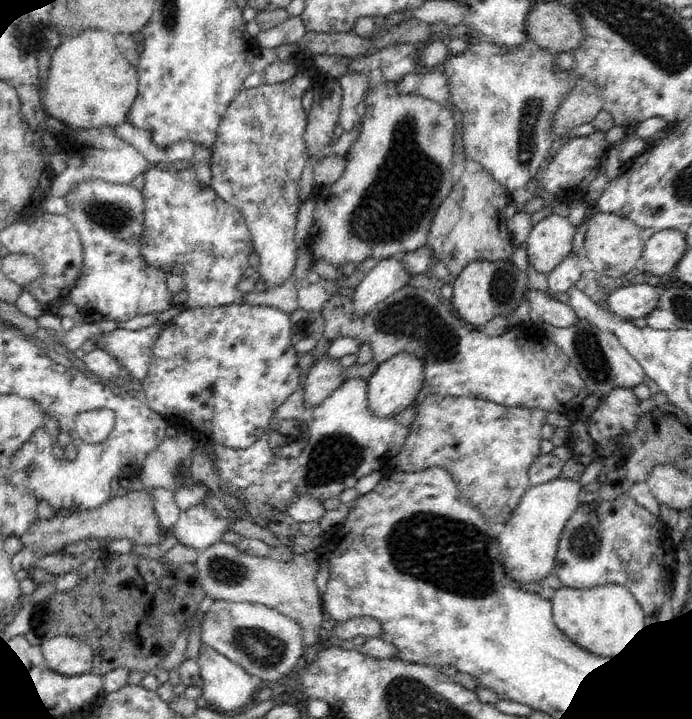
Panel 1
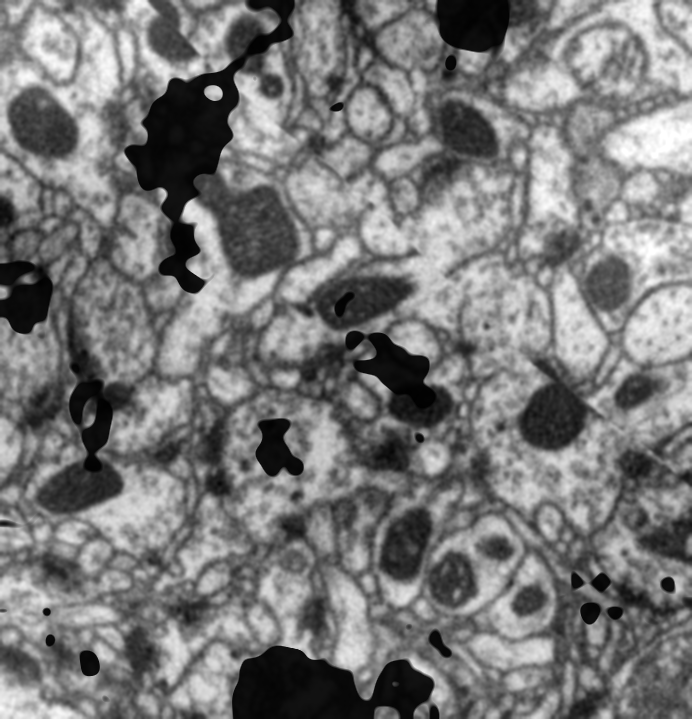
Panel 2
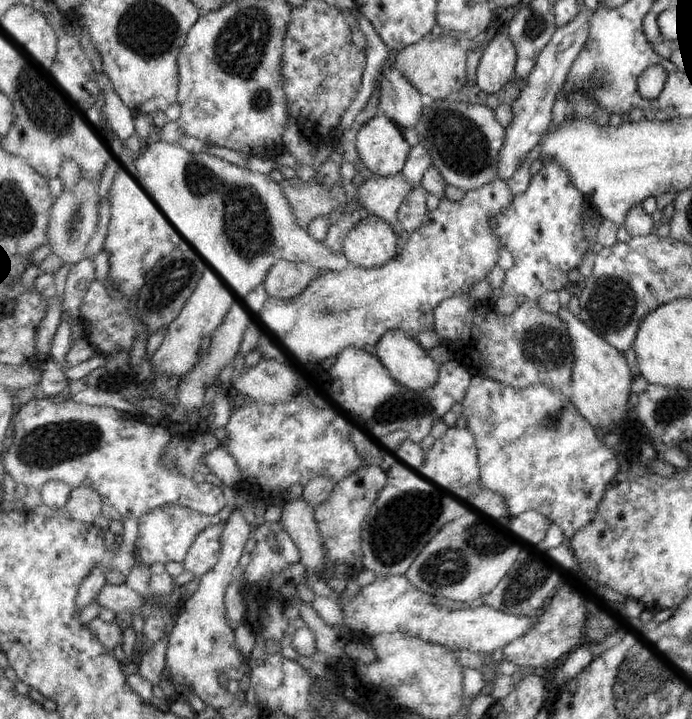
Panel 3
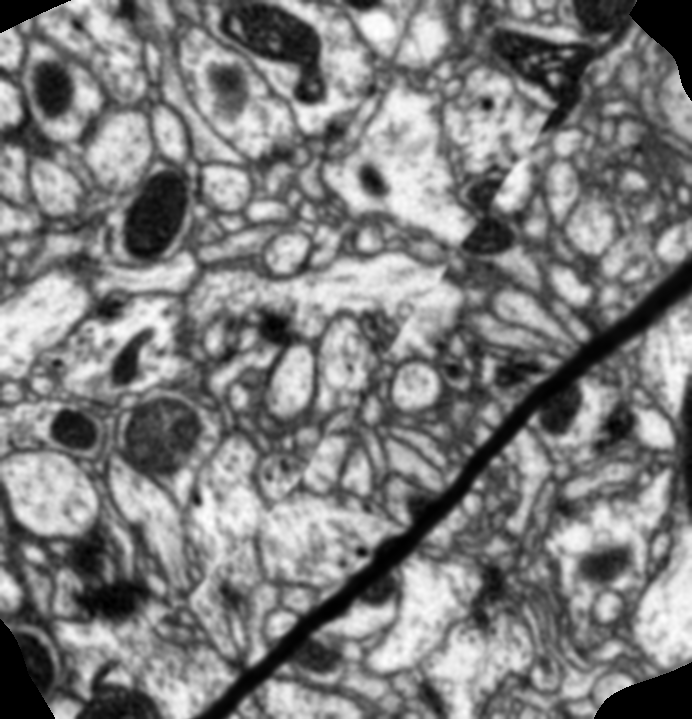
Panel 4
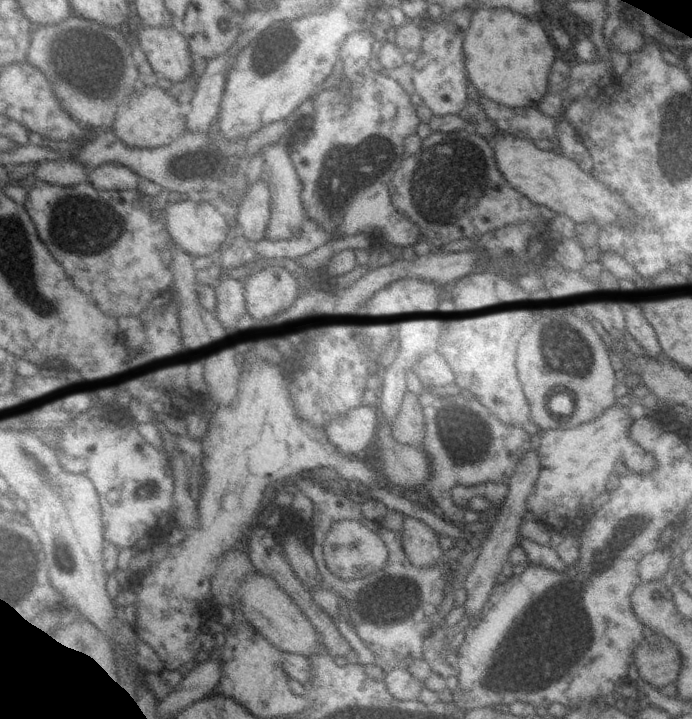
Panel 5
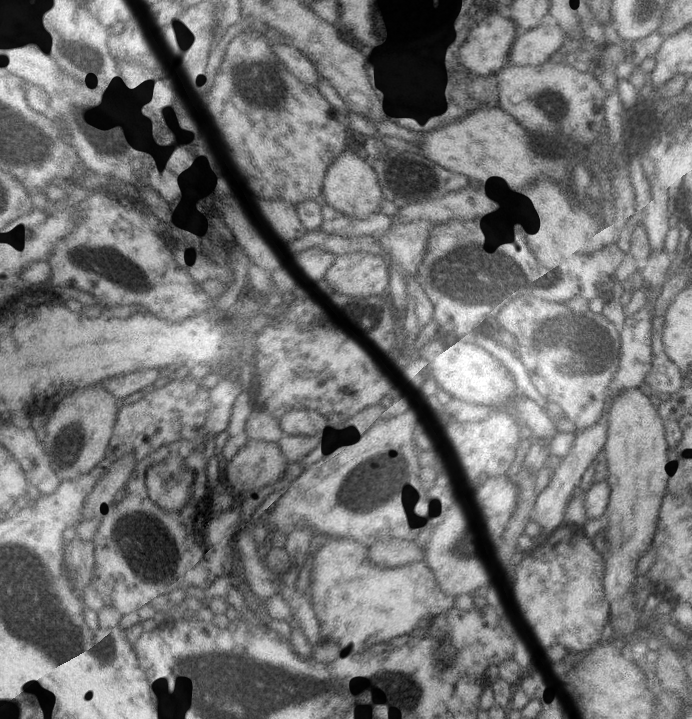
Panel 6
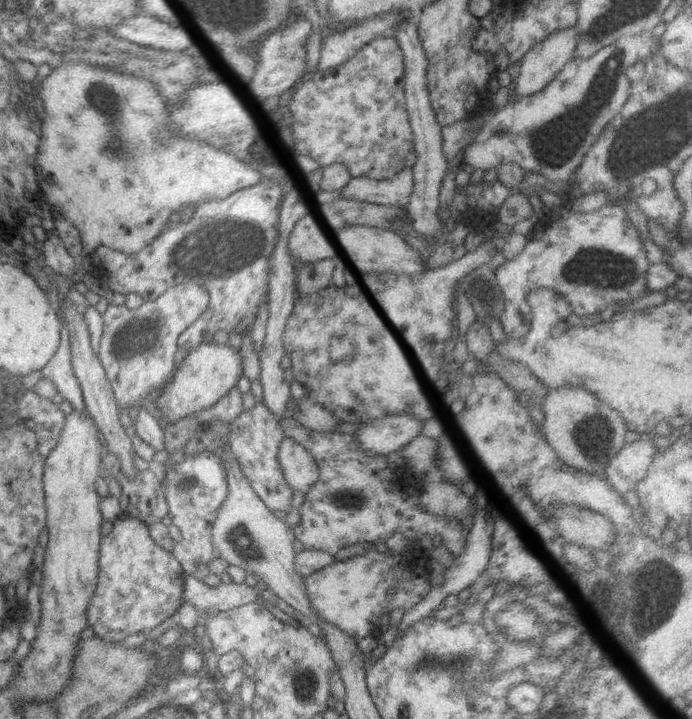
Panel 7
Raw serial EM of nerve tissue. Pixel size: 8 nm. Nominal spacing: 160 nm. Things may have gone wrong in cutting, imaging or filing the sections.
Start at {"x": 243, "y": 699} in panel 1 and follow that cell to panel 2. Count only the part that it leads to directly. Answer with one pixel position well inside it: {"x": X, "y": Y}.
{"x": 490, "y": 649}

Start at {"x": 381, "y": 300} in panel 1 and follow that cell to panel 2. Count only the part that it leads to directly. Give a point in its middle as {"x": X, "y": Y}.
{"x": 302, "y": 281}

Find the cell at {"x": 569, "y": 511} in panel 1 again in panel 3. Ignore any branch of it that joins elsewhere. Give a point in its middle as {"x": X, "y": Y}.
{"x": 602, "y": 378}

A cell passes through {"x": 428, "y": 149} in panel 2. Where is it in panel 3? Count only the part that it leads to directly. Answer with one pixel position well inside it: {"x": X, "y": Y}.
{"x": 383, "y": 196}

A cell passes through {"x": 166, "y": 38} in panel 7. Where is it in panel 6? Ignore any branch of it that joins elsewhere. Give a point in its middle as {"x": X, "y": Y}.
{"x": 537, "y": 46}

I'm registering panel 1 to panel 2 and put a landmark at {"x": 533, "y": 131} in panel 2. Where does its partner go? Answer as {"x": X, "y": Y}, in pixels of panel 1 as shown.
{"x": 633, "y": 379}

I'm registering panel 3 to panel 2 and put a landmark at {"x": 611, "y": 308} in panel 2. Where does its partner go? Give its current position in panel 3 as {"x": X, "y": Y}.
{"x": 617, "y": 333}

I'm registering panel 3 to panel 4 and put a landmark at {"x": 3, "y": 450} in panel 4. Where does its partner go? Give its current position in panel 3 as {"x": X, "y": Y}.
{"x": 684, "y": 283}

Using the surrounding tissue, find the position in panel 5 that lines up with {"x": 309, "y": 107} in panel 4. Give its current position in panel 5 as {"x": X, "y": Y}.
{"x": 93, "y": 303}

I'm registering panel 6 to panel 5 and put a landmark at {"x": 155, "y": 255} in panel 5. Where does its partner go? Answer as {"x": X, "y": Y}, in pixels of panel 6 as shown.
{"x": 296, "y": 165}

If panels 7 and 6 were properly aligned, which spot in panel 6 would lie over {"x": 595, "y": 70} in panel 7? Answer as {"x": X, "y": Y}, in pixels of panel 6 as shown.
{"x": 78, "y": 82}

